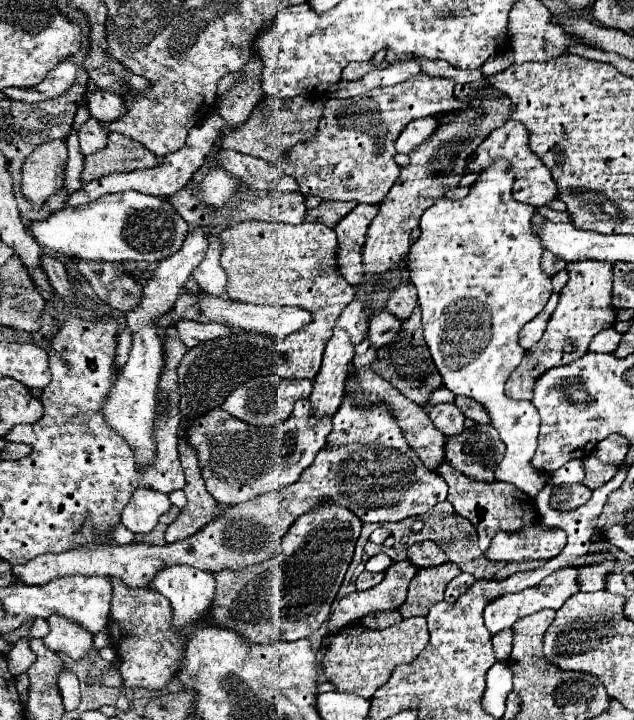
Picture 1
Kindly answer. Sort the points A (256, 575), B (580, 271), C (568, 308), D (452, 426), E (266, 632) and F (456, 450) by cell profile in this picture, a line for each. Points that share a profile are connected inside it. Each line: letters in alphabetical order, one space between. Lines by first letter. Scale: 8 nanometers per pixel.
A E
B C
D
F

